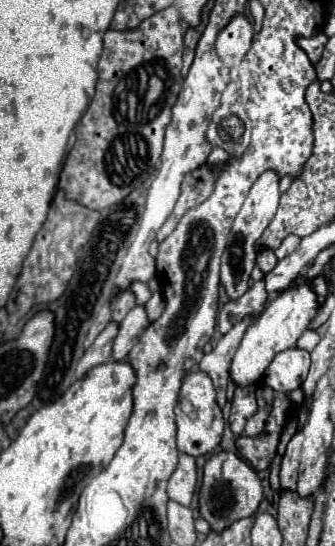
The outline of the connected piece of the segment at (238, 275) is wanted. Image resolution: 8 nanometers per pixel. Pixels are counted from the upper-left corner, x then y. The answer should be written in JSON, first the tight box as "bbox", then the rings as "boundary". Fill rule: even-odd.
{"bbox":[220,172,280,300],"boundary":[[[264,172],[250,188],[250,192],[248,192],[248,196],[246,196],[246,200],[234,220],[226,250],[222,254],[222,266],[220,266],[220,282],[222,282],[230,300],[238,300],[250,286],[250,274],[256,264],[256,242],[262,236],[262,232],[266,230],[266,226],[270,224],[270,220],[274,218],[276,208],[278,208],[278,200],[280,200],[278,180],[280,178],[276,172]]]}

